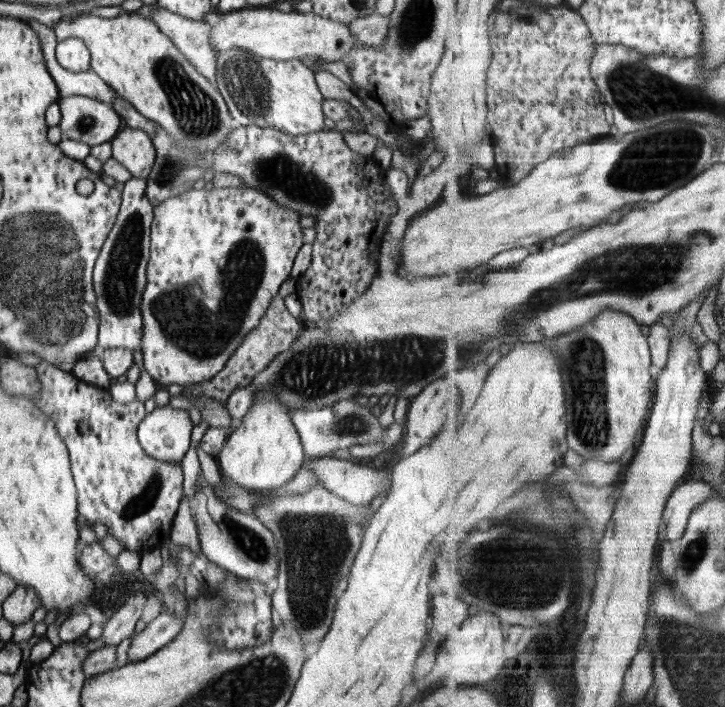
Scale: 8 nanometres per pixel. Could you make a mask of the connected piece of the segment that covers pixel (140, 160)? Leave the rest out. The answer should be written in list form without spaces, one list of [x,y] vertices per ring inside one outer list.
[[[123,126],[111,140],[115,158],[133,177],[147,179],[155,163],[156,150],[143,130]]]

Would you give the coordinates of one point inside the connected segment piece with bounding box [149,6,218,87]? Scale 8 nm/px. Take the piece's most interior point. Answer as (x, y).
(192, 38)

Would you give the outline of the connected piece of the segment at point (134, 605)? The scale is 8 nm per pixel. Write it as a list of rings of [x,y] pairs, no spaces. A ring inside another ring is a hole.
[[[141,592],[131,595],[118,610],[114,611],[102,627],[100,640],[104,642],[104,646],[117,646],[122,640],[133,635],[134,626],[142,616],[148,598],[149,596]]]

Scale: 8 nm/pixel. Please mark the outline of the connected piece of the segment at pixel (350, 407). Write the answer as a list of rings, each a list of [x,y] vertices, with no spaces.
[[[339,400],[330,407],[318,410],[299,409],[293,412],[290,410],[292,424],[296,426],[299,438],[305,451],[305,456],[309,458],[322,458],[333,456],[339,449],[349,449],[352,445],[367,445],[383,440],[386,426],[382,426],[375,420],[369,407],[360,405],[356,400]]]

